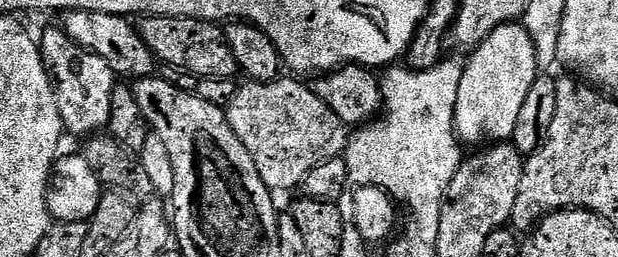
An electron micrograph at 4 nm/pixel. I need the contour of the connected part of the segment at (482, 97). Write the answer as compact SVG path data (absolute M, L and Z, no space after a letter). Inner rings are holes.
M522 23L504 24L492 30L473 53L474 58L465 62L456 91L454 132L459 142L474 145L470 147L509 142L520 119L520 107L524 107L532 83L540 76L533 39Z

